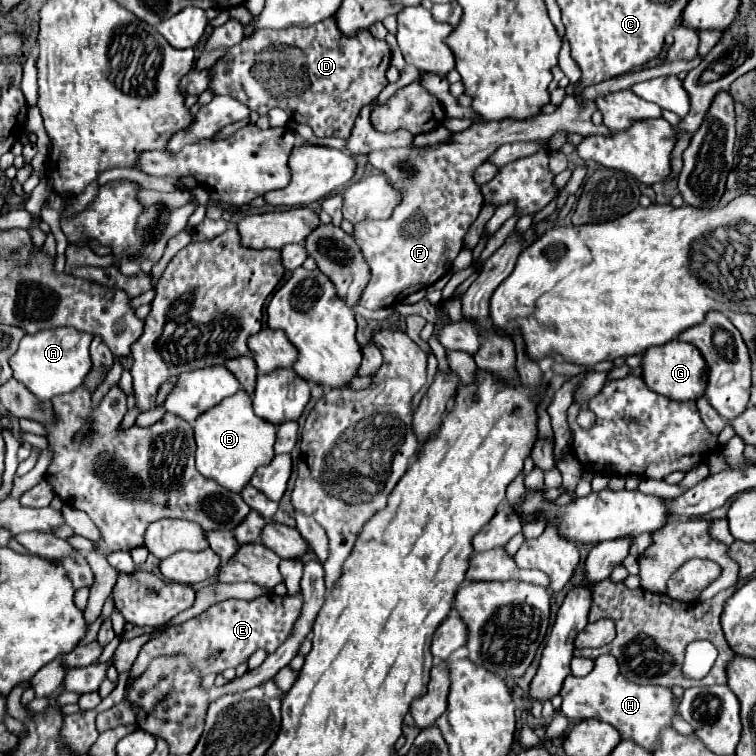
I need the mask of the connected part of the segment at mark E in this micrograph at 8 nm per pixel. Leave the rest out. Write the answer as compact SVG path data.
M265 594L255 600L223 600L203 614L165 630L161 636L155 640L147 642L133 668L131 668L131 678L137 678L139 672L143 672L153 656L161 654L185 654L185 658L201 672L201 676L207 674L221 674L227 668L237 668L241 662L245 662L255 650L263 648L269 654L275 652L285 638L291 634L295 620L299 618L301 612L301 596L275 596L275 594Z

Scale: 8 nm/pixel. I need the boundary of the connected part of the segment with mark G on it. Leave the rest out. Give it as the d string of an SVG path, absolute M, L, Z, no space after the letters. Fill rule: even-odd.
M671 340L667 344L649 348L641 356L641 368L643 368L645 384L653 392L669 396L671 400L697 400L705 392L705 362L701 360L697 348L693 348L687 342Z

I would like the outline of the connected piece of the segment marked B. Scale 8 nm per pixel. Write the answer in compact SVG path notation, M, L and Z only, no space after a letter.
M239 390L233 396L225 398L221 404L217 404L217 408L209 408L209 412L203 412L195 420L193 432L197 444L197 470L205 478L219 482L231 492L241 492L241 488L251 480L253 472L259 466L269 464L275 456L275 426L255 416L251 408L251 396L245 390Z

